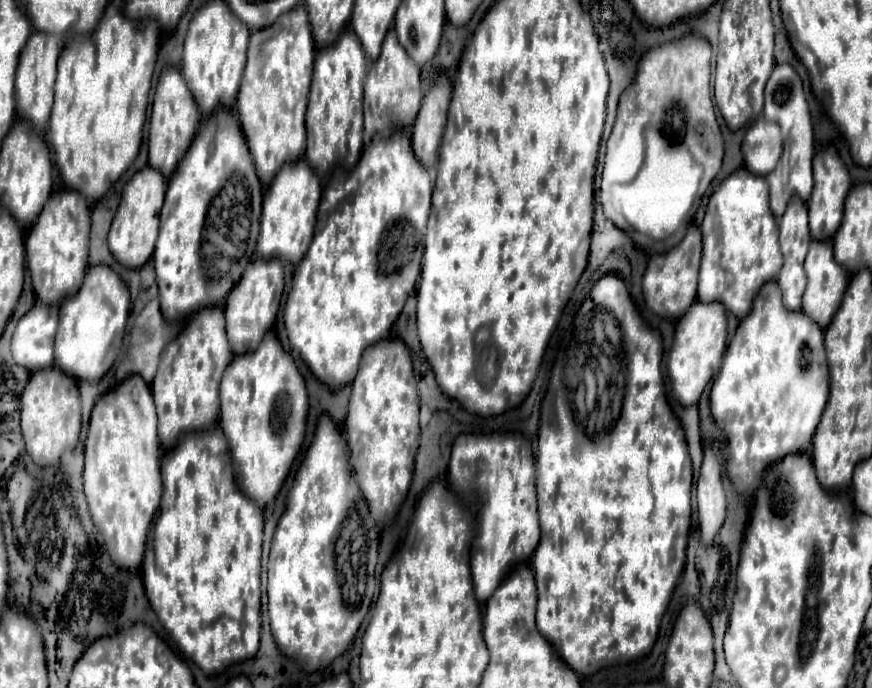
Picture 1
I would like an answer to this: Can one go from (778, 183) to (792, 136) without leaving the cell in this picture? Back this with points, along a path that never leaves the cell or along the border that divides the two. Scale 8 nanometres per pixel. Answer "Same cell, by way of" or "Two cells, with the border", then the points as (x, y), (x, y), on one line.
Same cell, by way of (785, 160)

